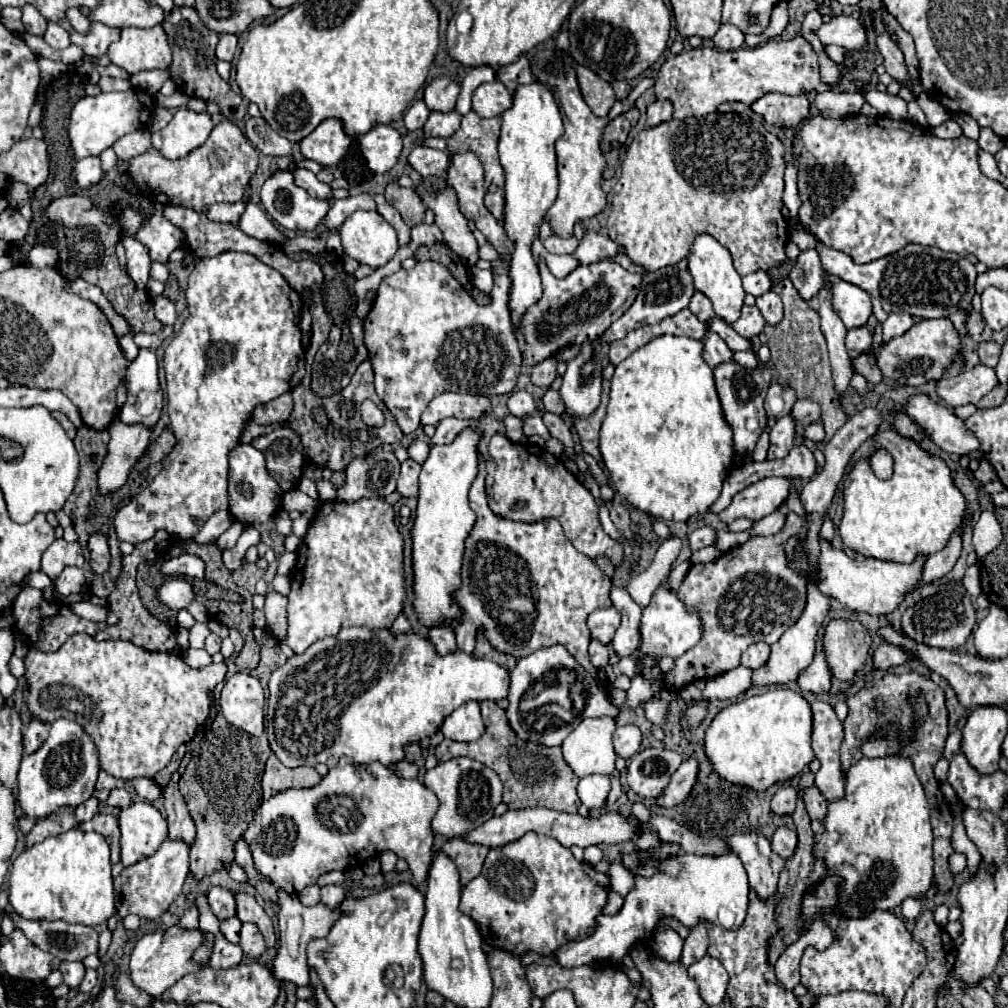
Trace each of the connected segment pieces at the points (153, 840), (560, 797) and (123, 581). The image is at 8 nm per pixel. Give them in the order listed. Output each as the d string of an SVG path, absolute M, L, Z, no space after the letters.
M135 802L119 812L121 864L131 864L151 856L167 838L167 822L151 802Z
M481 702L481 714L485 720L485 734L475 742L453 742L443 740L435 748L437 762L449 762L459 756L473 758L487 768L495 770L503 782L503 802L509 810L523 810L529 806L543 806L559 812L577 812L581 800L577 796L579 778L571 772L561 756L561 748L539 748L535 744L519 744L507 728L505 712L495 702Z
M135 550L133 554L129 556L123 556L123 572L121 572L121 578L115 586L115 590L109 594L109 606L111 610L117 614L119 622L115 626L107 626L105 630L105 638L121 638L121 640L129 640L145 650L151 650L151 652L171 652L171 650L177 650L177 642L175 642L175 634L171 628L167 628L163 622L159 622L155 616L151 616L147 612L147 608L141 604L141 598L139 598L139 592L137 592L137 584L135 584L135 574L137 574L137 566L145 560L143 556L143 550Z

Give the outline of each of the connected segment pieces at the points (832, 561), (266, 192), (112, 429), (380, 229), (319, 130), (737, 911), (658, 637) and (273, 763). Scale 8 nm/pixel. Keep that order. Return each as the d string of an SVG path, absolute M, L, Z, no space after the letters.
M823 540L823 552L817 564L819 578L819 590L835 600L839 600L843 606L847 606L853 612L867 612L871 616L885 616L901 606L905 596L917 588L923 576L927 556L917 554L911 564L899 564L899 562L885 562L877 558L863 558L853 560L843 550L835 550L829 542Z
M275 172L271 178L265 180L263 188L261 188L261 204L267 210L267 214L271 214L271 218L275 222L279 222L283 228L287 230L295 230L295 232L311 232L315 228L319 228L325 220L325 214L331 208L329 200L319 200L309 196L303 188L293 184L293 176L291 172Z
M115 420L109 426L109 436L111 440L107 444L107 454L97 474L97 486L103 496L119 490L127 482L131 468L149 444L151 430L143 428L141 424L127 426Z
M357 210L339 228L343 254L371 268L385 266L397 252L395 230L377 214Z
M323 120L307 138L301 140L301 154L325 168L335 166L347 152L351 140L339 120Z
M731 852L727 856L695 856L681 854L671 856L659 864L663 872L651 880L639 880L635 876L635 888L627 894L623 908L615 916L599 916L597 930L577 942L567 942L557 948L551 956L563 968L577 966L597 966L597 964L615 964L619 962L635 942L647 940L661 916L675 916L687 928L693 928L697 922L713 922L721 928L739 928L747 914L747 894L749 882L741 860Z
M661 584L653 598L651 604L647 608L643 608L643 616L641 616L641 648L639 648L639 670L645 668L643 660L647 656L651 656L655 662L659 662L661 658L669 656L669 658L679 658L683 652L687 652L689 648L693 648L703 636L703 622L701 622L701 614L697 610L689 610L685 606L685 602L677 596L677 592L673 592L667 584Z
M269 756L263 774L263 800L289 790L289 788L313 788L321 782L315 768L283 768L277 756Z

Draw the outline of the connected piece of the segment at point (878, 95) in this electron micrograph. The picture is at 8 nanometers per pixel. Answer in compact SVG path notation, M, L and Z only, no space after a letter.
M869 88L863 96L873 108L877 108L877 112L881 116L887 116L893 120L905 120L907 118L907 102L901 96L891 96L891 94L879 92L875 88Z

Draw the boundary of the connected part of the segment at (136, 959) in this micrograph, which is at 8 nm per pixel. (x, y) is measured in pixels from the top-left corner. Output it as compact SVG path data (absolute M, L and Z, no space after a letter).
M177 926L167 928L165 932L153 932L153 934L145 934L141 940L137 940L133 954L131 954L131 962L129 962L129 976L131 982L145 990L147 994L159 998L167 988L171 988L177 980L181 980L187 972L195 972L195 968L199 968L197 962L191 960L195 948L203 942L203 932L201 930L181 930Z

